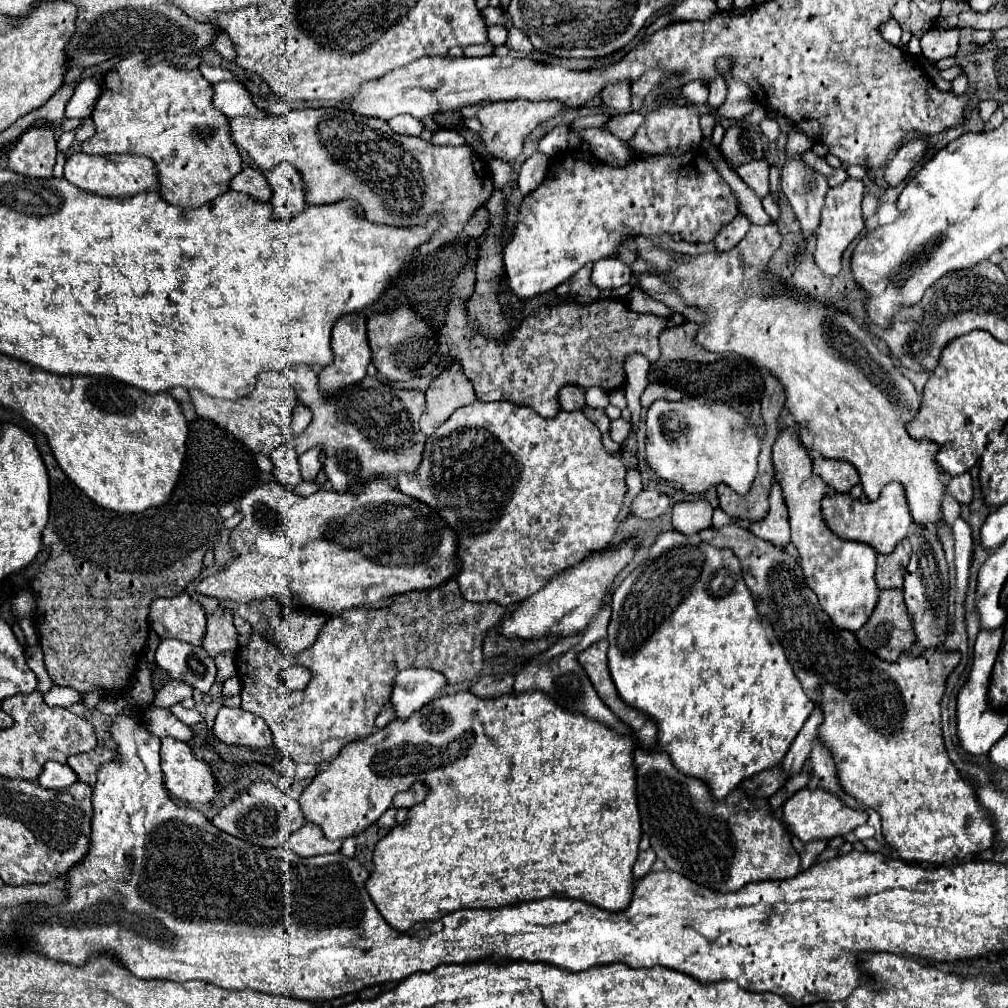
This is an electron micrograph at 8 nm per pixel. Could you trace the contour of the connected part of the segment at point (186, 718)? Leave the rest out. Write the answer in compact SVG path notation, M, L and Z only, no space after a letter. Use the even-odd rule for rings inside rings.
M177 704L170 710L181 722L188 726L203 722L202 715L196 709L185 709L181 704Z

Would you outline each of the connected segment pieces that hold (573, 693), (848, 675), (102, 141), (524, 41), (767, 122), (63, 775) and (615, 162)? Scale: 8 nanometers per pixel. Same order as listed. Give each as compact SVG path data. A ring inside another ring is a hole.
M603 605L599 609L599 613L593 617L591 625L587 625L587 629L583 629L581 633L577 635L571 635L571 637L565 637L565 639L559 639L555 645L551 645L547 651L535 655L533 659L529 659L523 669L517 673L517 679L515 679L515 685L513 689L517 693L525 693L525 691L543 691L547 693L551 699L555 699L555 703L559 707L563 707L565 711L571 711L571 713L581 713L593 721L599 721L603 725L607 725L609 729L621 733L621 735L627 735L627 737L633 737L631 729L627 729L613 713L611 709L601 701L601 697L597 695L597 691L593 689L591 681L587 679L585 671L581 669L581 665L577 663L577 653L587 649L589 645L593 645L595 641L599 641L601 637L607 637L607 625L609 625L609 617L611 617L611 607L609 605Z
M737 523L721 529L709 527L699 535L703 541L709 541L709 545L731 549L741 561L743 579L757 603L759 615L767 617L773 625L807 697L813 703L823 705L823 725L819 725L817 739L831 751L839 785L855 801L881 815L883 837L899 857L903 861L941 865L945 861L963 861L971 853L989 849L993 843L993 825L989 817L983 815L985 811L975 799L973 785L963 779L949 761L939 725L939 701L945 691L945 679L955 669L961 655L957 651L945 653L931 649L931 653L923 653L923 657L913 657L911 651L905 651L895 663L883 661L871 651L865 651L855 633L833 627L831 619L821 609L817 595L807 585L801 563L791 557L785 547L771 545Z
M137 53L123 59L103 77L101 95L93 109L95 135L81 143L81 151L89 155L131 153L151 159L157 167L159 195L181 207L201 207L207 201L229 191L231 177L241 171L241 155L231 141L229 119L219 115L213 105L213 87L201 75L199 69L181 69L171 61L159 61L149 65L149 53Z
M511 27L509 29L509 35L507 35L507 43L505 43L509 49L513 51L521 51L521 53L531 53L533 51L533 45L529 41L529 37L521 31L521 29L515 29Z
M763 119L763 121L761 121L761 133L765 135L765 139L767 139L769 143L773 143L773 141L777 139L777 135L779 135L779 125L777 125L777 121L775 121L775 119Z
M49 761L47 765L43 765L37 783L43 785L45 789L67 789L77 781L75 773L71 771L69 765L63 763L53 763Z
M587 129L585 133L581 133L581 139L591 145L597 161L607 163L611 167L623 167L635 157L635 153L631 153L627 141L621 141L603 129Z

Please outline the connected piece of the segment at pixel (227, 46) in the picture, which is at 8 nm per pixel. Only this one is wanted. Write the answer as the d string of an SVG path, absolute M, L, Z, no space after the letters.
M217 33L217 35L213 37L211 47L213 47L217 53L221 53L221 55L223 55L227 61L233 61L233 59L235 59L233 45L231 45L231 41L225 37L225 33Z

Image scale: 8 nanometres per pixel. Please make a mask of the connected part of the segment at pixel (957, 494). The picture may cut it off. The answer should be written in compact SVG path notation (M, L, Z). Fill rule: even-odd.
M963 473L957 477L951 477L951 481L945 485L947 495L955 497L959 503L969 503L973 497L973 485L971 485L971 475Z

